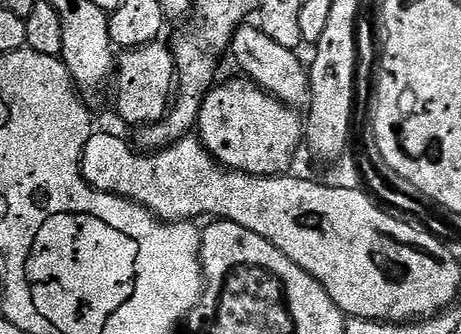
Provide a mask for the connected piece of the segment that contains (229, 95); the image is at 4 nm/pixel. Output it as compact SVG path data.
M247 78L232 79L213 86L200 110L198 138L212 154L212 158L231 171L241 171L247 175L282 175L289 170L296 146L302 143L302 119L293 108L279 103L274 96L266 94Z

